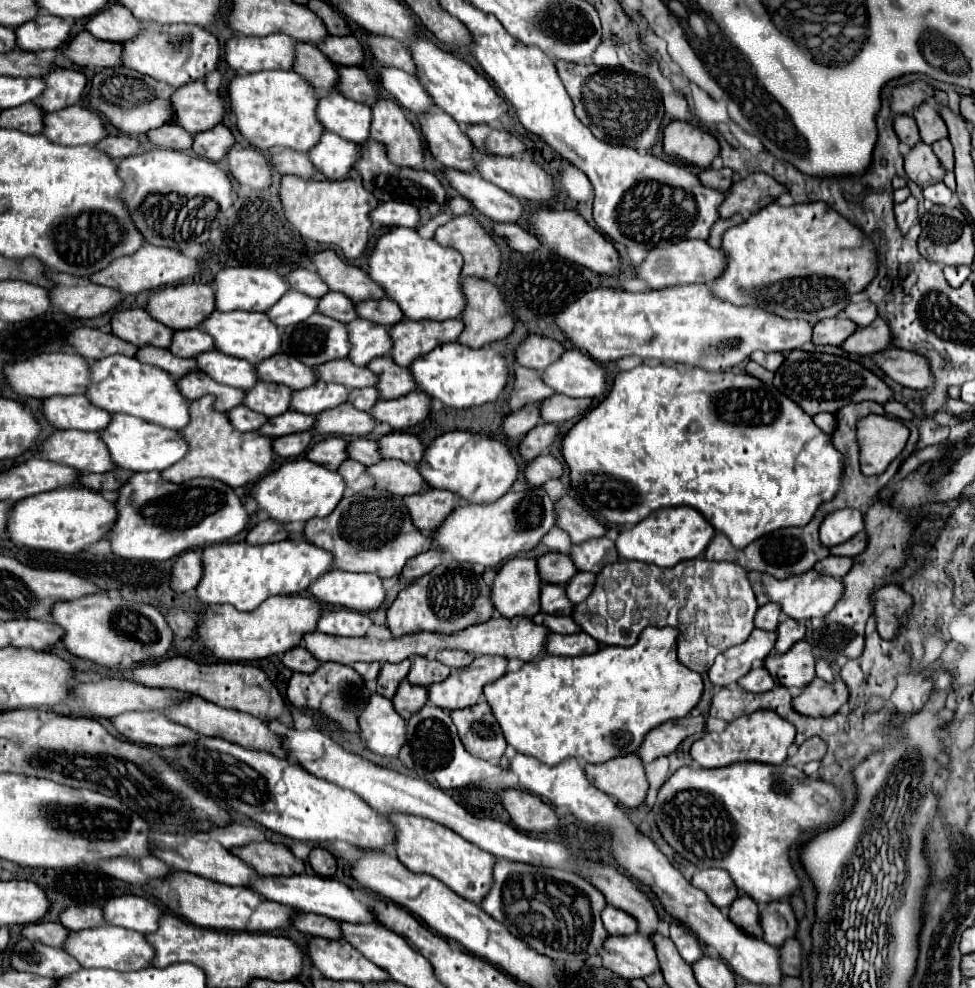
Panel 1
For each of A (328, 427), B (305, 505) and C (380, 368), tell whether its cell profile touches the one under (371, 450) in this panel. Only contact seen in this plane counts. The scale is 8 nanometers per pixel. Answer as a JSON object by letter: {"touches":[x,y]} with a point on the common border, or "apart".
{"A":{"touches":[357,437]},"B":"apart","C":"apart"}

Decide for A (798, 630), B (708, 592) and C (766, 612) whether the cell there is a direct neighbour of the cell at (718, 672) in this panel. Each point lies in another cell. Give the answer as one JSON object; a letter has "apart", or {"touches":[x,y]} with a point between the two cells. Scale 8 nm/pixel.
{"A":{"touches":[776,639]},"B":{"touches":[728,648]},"C":{"touches":[764,629]}}

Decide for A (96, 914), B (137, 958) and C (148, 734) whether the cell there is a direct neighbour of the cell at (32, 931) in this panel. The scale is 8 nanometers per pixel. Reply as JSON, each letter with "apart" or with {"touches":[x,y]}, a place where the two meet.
{"A":{"touches":[64,926]},"B":{"touches":[67,939]},"C":"apart"}

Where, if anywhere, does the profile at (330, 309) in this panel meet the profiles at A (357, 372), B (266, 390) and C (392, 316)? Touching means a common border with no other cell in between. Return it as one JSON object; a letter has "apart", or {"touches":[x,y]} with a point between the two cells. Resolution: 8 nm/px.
{"A":"apart","B":"apart","C":{"touches":[356,310]}}

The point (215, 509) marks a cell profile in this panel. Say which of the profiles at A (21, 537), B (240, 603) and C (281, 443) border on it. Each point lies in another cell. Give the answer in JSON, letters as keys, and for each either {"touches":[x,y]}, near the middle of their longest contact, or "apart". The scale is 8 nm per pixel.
{"A":{"touches":[116,519]},"B":{"touches":[215,543]},"C":"apart"}

